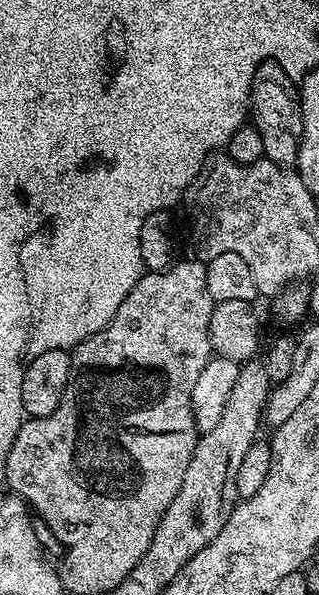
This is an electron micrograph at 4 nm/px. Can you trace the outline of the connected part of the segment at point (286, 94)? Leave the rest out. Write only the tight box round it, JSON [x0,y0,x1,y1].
[249,61,303,167]

